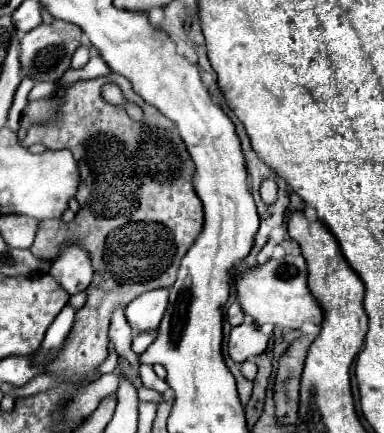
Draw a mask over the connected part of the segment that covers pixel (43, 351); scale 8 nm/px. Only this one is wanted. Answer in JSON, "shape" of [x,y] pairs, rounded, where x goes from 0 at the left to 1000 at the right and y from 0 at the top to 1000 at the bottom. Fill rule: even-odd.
{"shape":[[[172,704],[167,718],[161,718],[161,723],[141,737],[141,746],[125,755],[120,778],[115,778],[109,797],[104,797],[104,811],[99,811],[94,824],[89,824],[89,838],[94,838],[94,843],[104,843],[130,811],[146,811],[146,806],[156,806],[156,801],[167,797],[182,760],[188,760],[188,746],[193,746],[193,723],[198,723],[198,714],[188,714],[182,704]]]}

